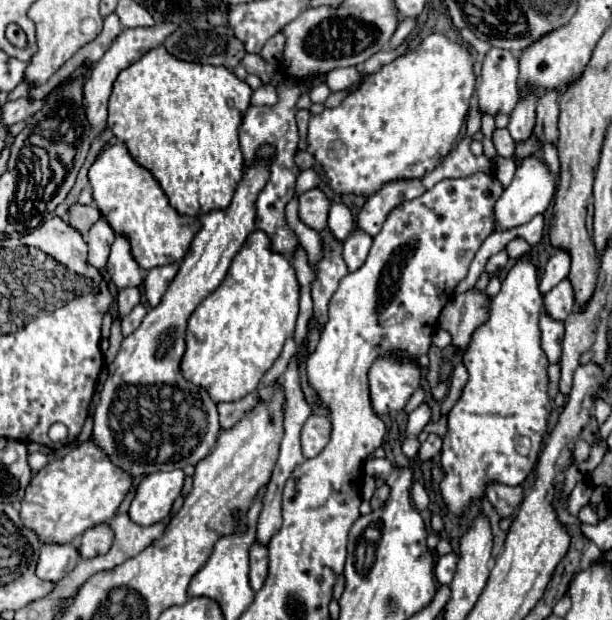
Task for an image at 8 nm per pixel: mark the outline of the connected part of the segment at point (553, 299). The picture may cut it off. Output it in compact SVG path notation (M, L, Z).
M569 279L561 281L545 295L545 311L559 321L563 321L573 311L573 303L575 303L575 291Z

